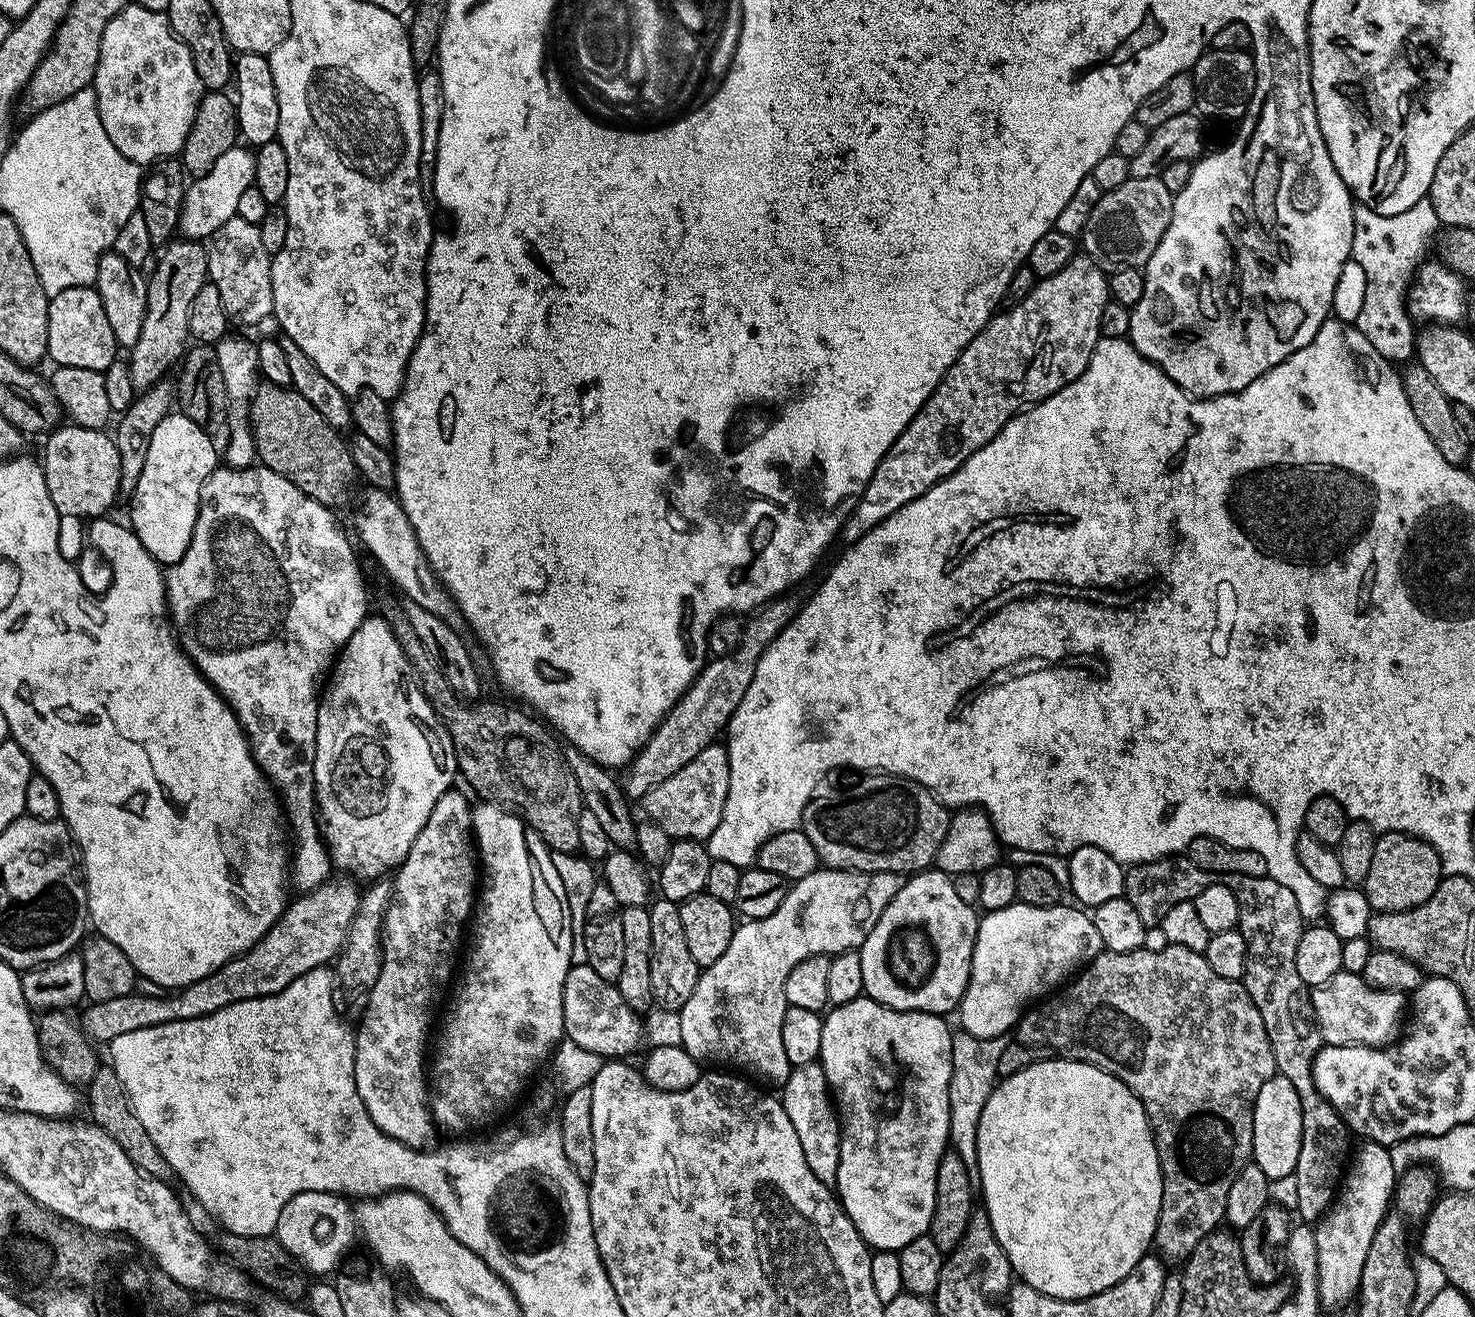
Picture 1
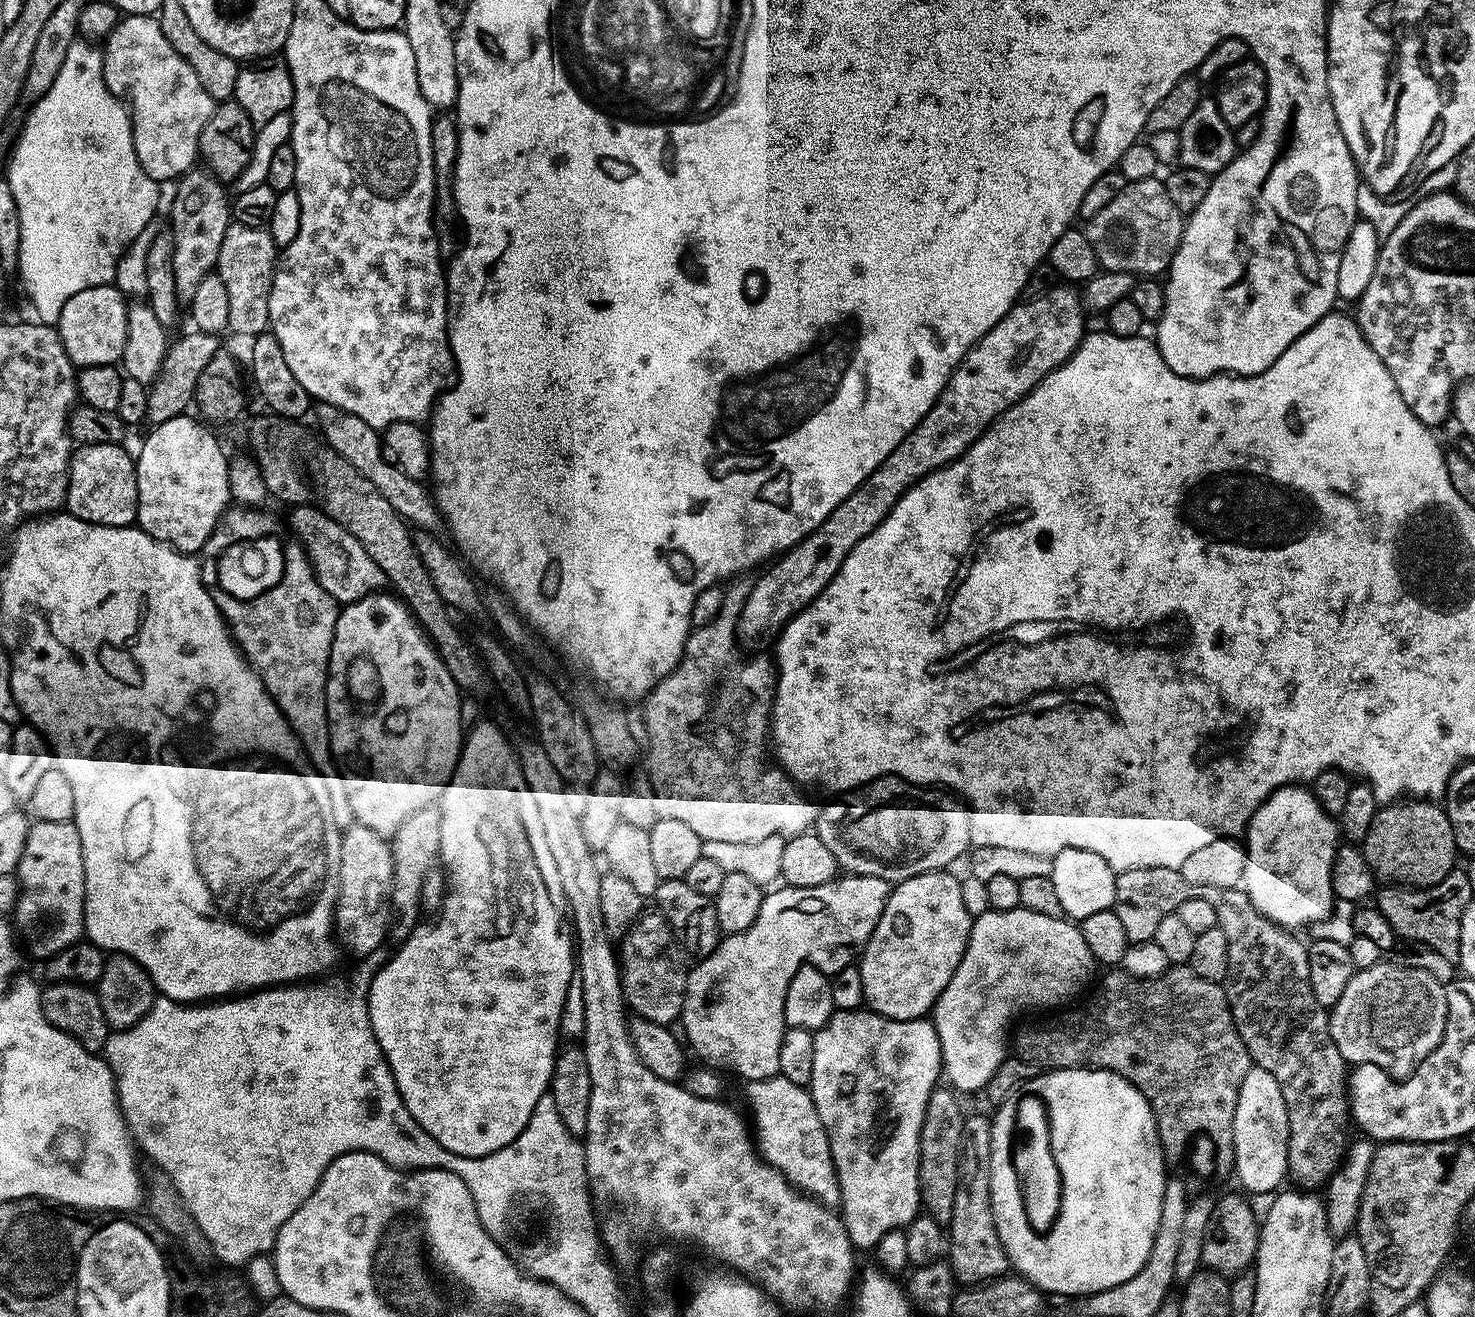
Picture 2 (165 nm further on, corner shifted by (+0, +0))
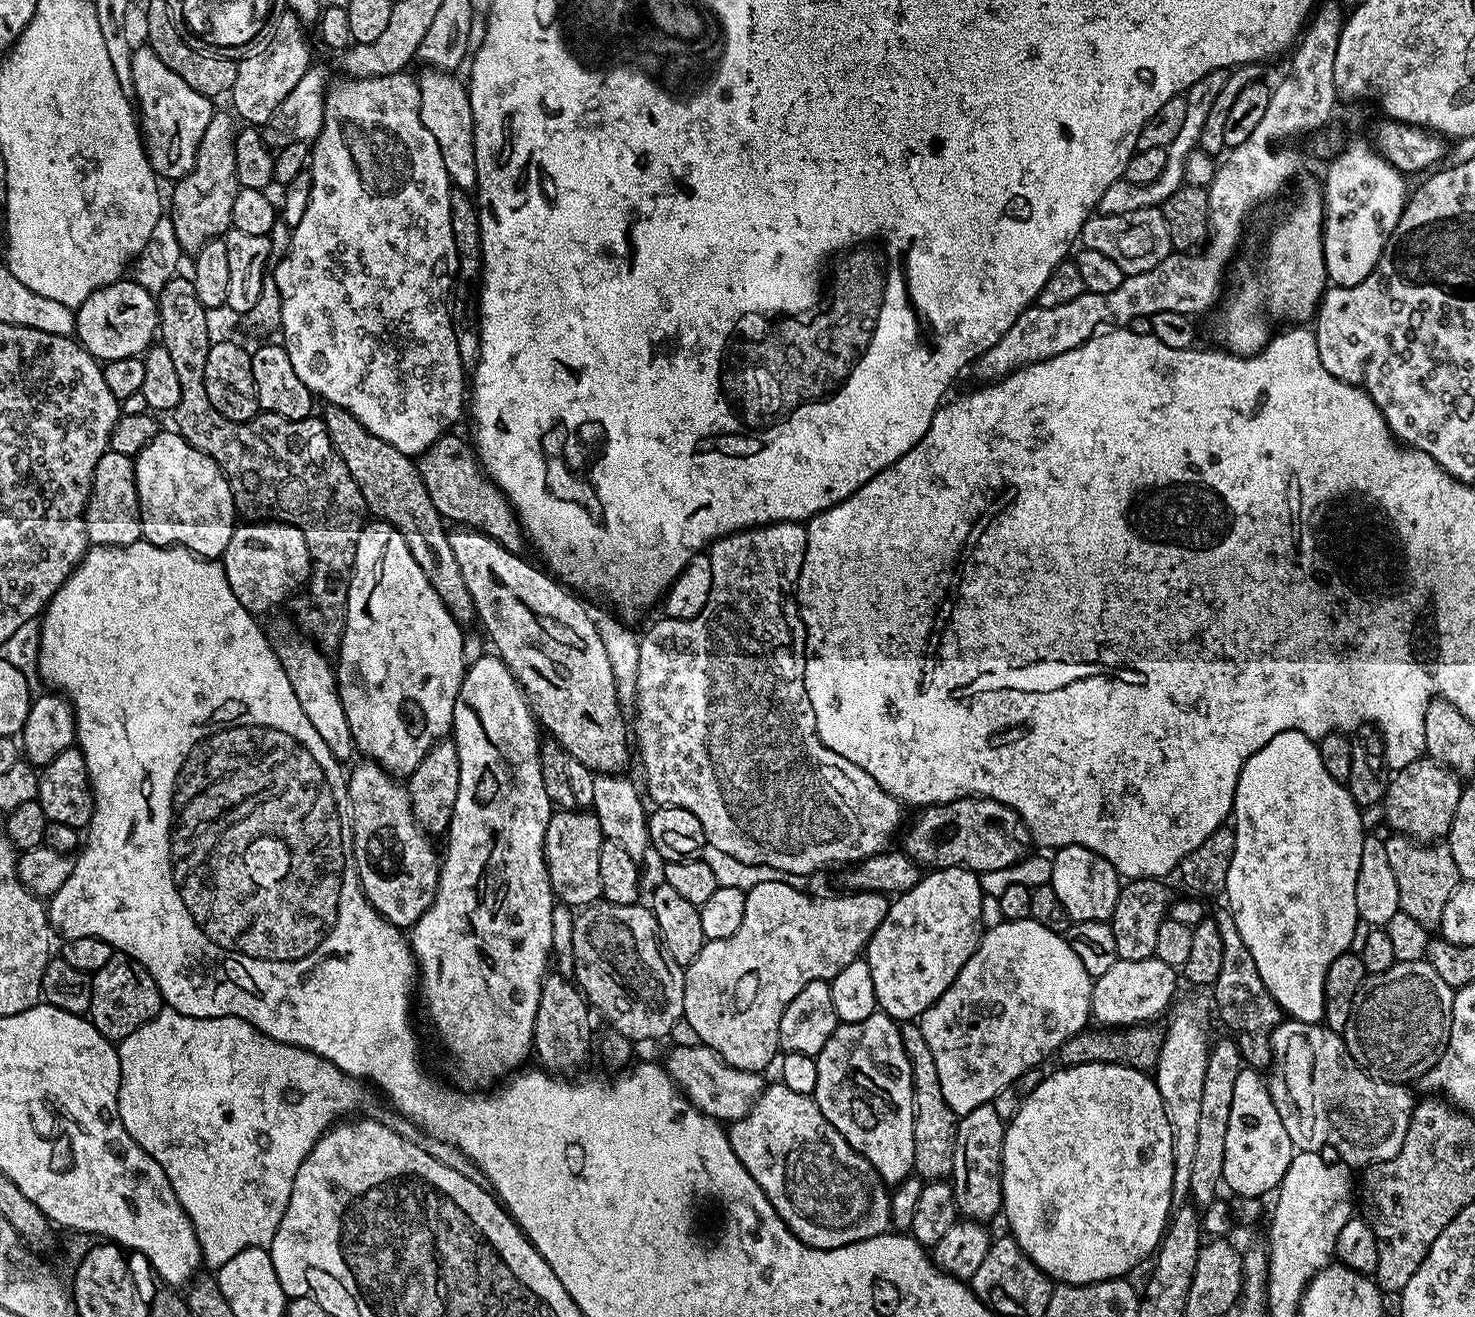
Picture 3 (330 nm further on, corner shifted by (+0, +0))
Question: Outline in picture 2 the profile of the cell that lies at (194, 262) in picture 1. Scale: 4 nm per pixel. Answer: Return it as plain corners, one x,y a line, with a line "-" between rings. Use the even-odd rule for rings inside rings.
189,171
179,181
181,184
177,186
176,197
172,200
170,224
170,230
174,234
174,278
178,298
184,306
191,305
202,278
206,278
206,274
215,269
222,238
226,238
230,223
229,209
222,206
217,185
203,171
195,171

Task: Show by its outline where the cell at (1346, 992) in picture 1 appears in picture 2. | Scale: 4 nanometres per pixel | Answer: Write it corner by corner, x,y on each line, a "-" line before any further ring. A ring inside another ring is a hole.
1381,962
1353,971
1342,998
1331,1005
1328,1025
1332,1040
1338,1046
1342,1058
1349,1065
1373,1064
1393,1078
1403,1078
1411,1074
1442,1042
1446,1030
1446,987
1426,970
1405,968
1399,962

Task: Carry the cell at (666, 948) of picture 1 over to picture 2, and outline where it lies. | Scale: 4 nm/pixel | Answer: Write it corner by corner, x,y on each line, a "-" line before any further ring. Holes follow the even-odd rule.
652,910
641,915
640,919
628,929
618,948
618,959
620,961
620,981
624,987
624,998
629,1009
636,1011
635,1015
641,1020
649,1020
655,1024
671,1025
672,1020
679,1021
684,1011
684,988
688,984
686,967
680,961
681,949
672,934
672,927
668,925
665,916
659,911

